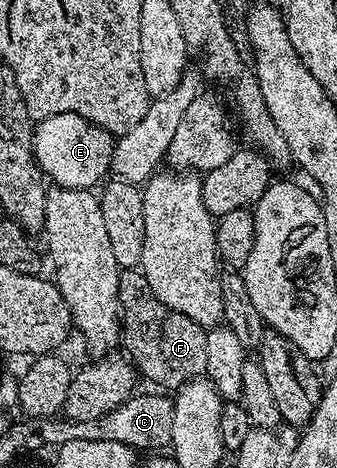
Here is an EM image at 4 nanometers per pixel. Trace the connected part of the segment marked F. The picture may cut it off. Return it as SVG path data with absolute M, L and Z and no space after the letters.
M139 268L121 272L118 299L122 322L122 349L143 380L145 377L146 380L153 381L156 384L153 386L161 390L175 391L186 383L205 376L208 330L194 323L194 319L186 319L186 315L166 307L166 303L158 300L150 291L150 283L146 283Z

